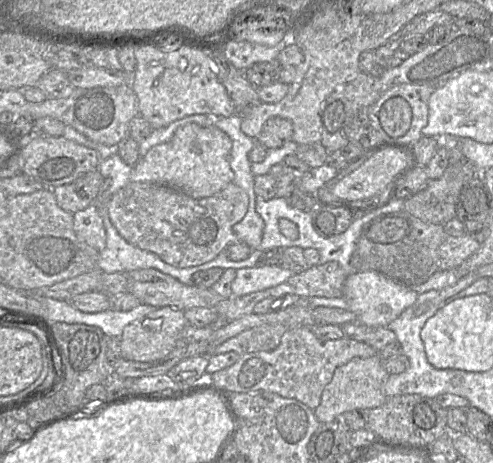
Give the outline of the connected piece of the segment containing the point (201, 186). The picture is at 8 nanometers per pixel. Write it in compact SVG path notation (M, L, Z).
M189 123L179 127L169 141L152 147L140 158L138 163L133 166L130 181L170 186L197 199L209 197L234 182L234 172L230 167L231 149L230 137L215 125Z

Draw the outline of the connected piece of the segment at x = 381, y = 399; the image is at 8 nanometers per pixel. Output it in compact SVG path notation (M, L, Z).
M377 354L370 358L353 358L336 368L330 382L324 387L319 405L314 409L317 420L331 422L353 409L372 409L383 405L388 397L384 386L388 373L383 359Z

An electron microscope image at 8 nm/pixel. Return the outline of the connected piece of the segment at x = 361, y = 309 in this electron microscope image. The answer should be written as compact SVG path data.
M362 271L349 275L343 288L343 298L347 303L347 308L356 315L357 322L374 329L387 327L417 301L418 295L405 285L375 271Z

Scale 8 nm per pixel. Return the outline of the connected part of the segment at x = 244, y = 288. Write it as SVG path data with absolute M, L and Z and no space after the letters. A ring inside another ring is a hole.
M259 266L241 268L236 271L232 283L233 296L244 296L253 292L265 290L285 282L294 275L292 271L276 266Z

